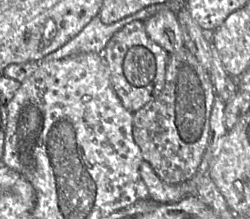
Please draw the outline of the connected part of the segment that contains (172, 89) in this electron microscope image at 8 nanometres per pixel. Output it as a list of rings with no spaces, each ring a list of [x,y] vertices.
[[[184,47],[169,56],[165,83],[160,93],[144,107],[133,113],[132,134],[141,150],[143,160],[148,162],[157,176],[166,184],[181,184],[192,179],[209,147],[210,116],[216,93],[209,73],[194,54]]]

